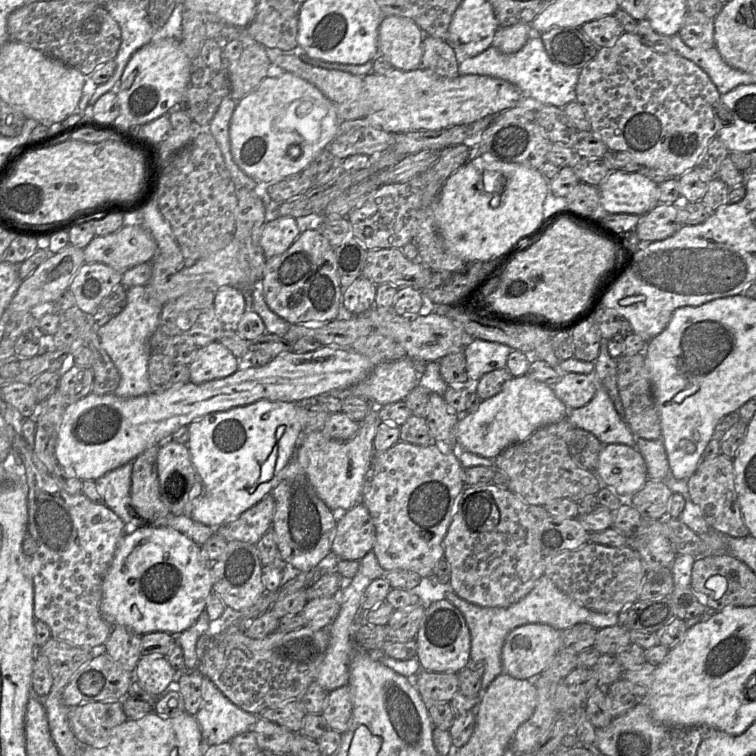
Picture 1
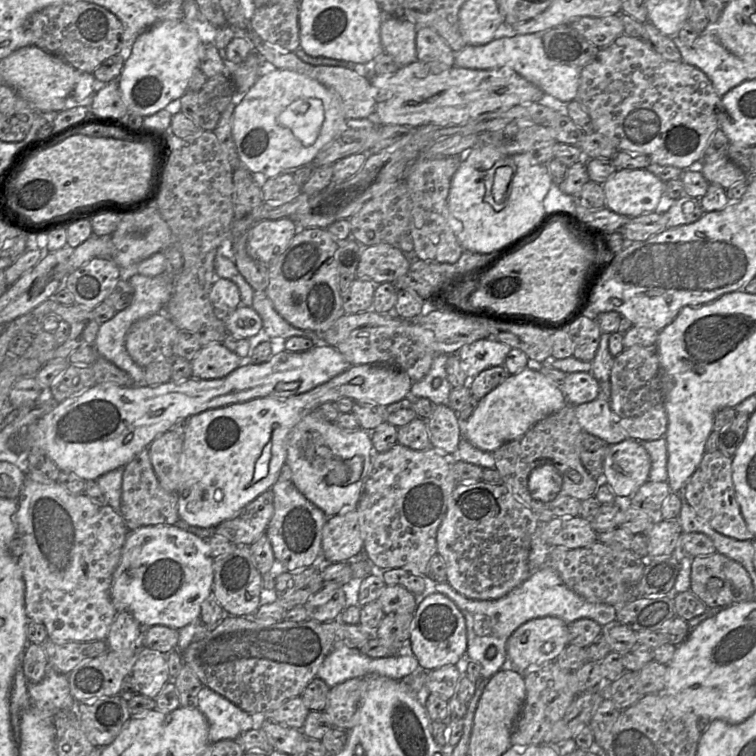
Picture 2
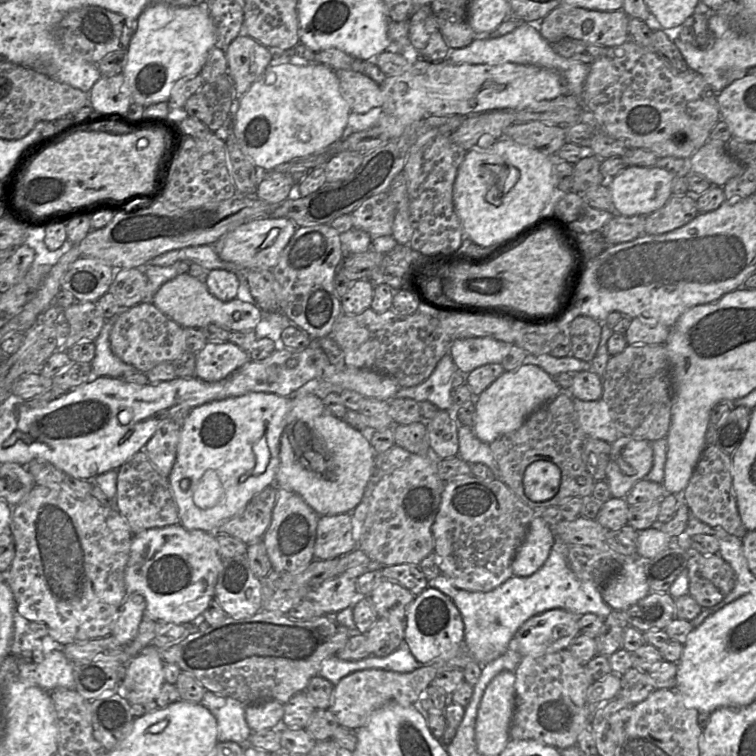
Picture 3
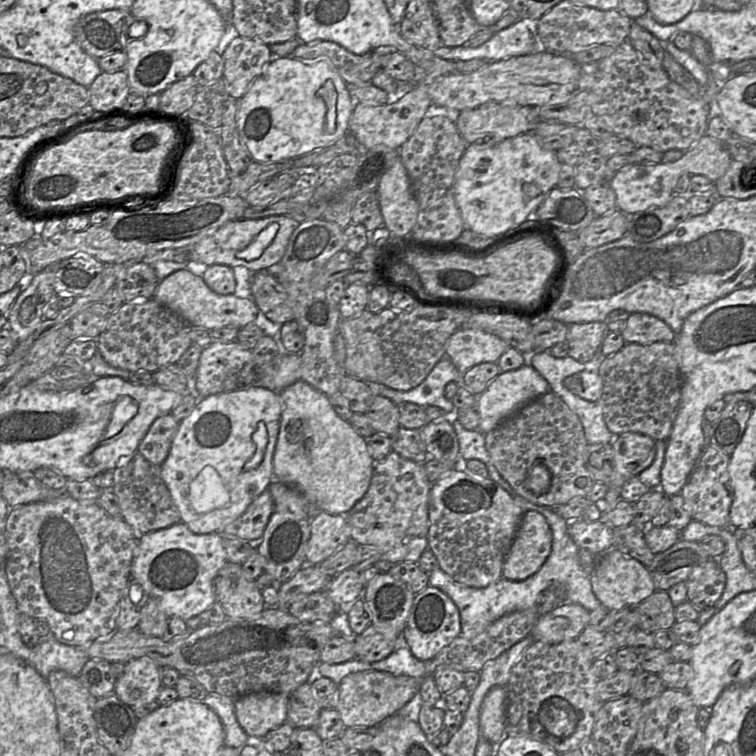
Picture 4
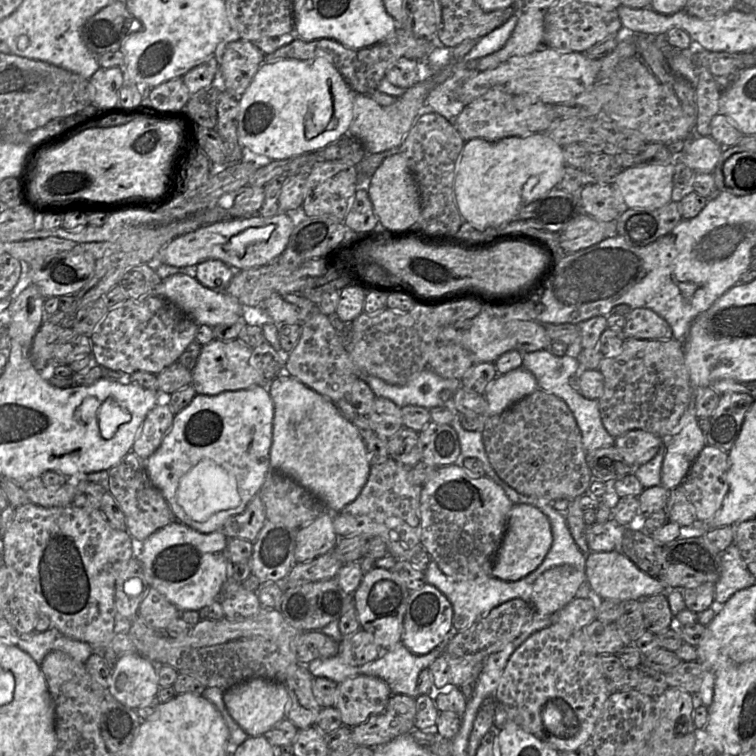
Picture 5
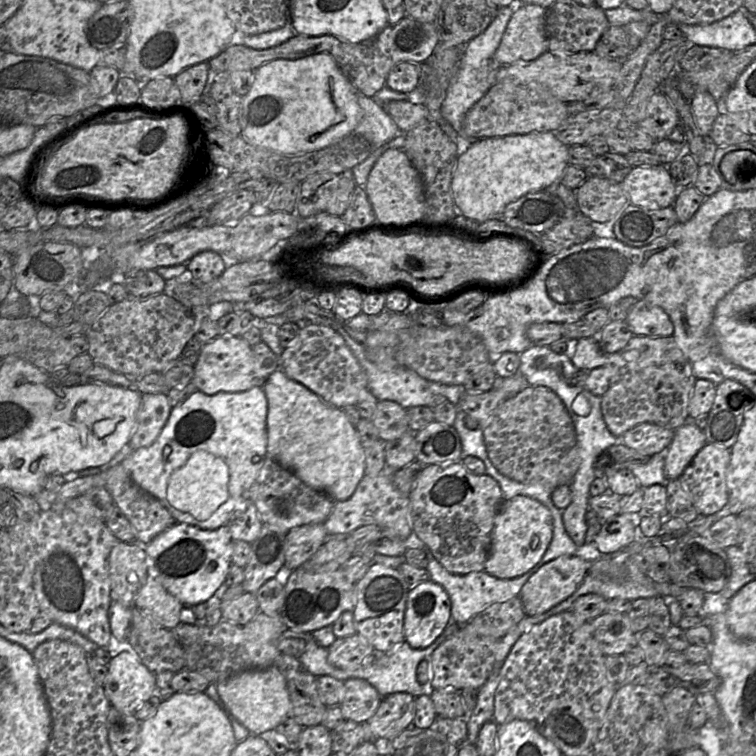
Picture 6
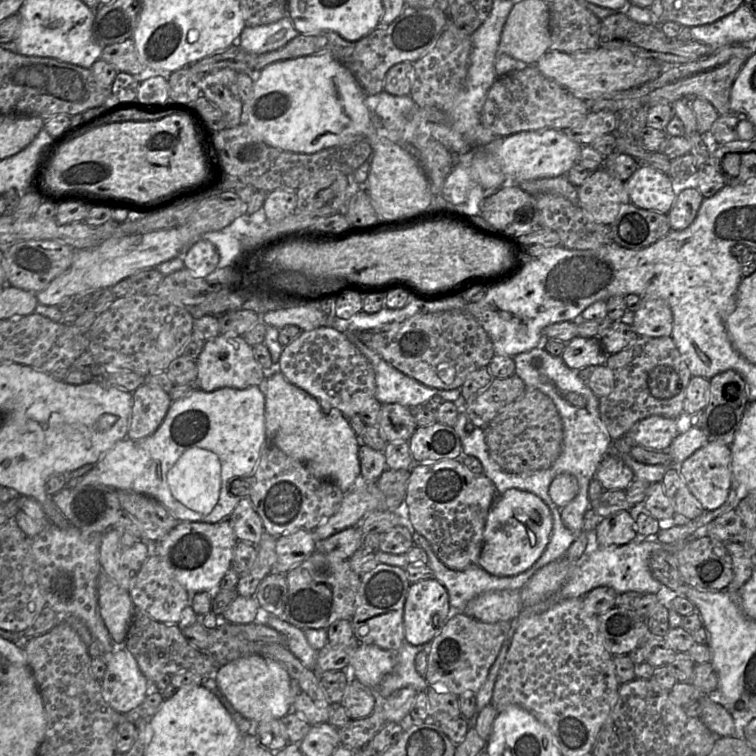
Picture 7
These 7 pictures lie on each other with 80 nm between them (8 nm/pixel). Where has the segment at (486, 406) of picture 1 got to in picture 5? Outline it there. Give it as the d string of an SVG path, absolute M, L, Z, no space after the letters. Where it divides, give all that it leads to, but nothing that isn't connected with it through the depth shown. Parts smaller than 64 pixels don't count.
M523 367L498 374L485 392L487 417L499 415L539 389L535 376Z

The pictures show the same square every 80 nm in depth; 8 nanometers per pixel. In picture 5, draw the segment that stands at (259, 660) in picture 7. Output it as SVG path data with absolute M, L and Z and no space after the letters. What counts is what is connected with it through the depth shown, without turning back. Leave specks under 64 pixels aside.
M254 678L238 683L223 693L225 706L237 724L252 737L264 736L287 716L289 695L285 683Z

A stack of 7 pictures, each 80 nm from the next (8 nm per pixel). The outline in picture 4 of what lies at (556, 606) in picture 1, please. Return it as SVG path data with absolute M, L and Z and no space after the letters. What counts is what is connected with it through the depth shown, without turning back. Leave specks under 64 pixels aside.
M539 506L539 512L551 529L552 548L542 567L526 580L510 581L501 578L485 588L473 588L456 582L440 568L428 575L429 586L443 591L458 608L462 637L474 638L504 615L539 606L541 595L551 587L558 587L559 605L578 604L589 612L602 606L592 591L590 575L586 573L580 563L579 548L568 533L568 522L562 516L553 513L550 507Z

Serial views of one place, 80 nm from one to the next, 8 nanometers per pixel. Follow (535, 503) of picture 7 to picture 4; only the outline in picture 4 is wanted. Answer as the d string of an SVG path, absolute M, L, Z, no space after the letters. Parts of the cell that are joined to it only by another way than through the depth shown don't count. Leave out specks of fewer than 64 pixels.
M536 511L524 513L517 534L505 558L502 578L523 581L535 574L551 553L552 532Z

